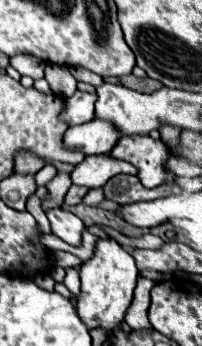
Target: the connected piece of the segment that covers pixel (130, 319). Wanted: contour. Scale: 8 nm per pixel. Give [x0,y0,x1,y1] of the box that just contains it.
[125,278,155,330]

